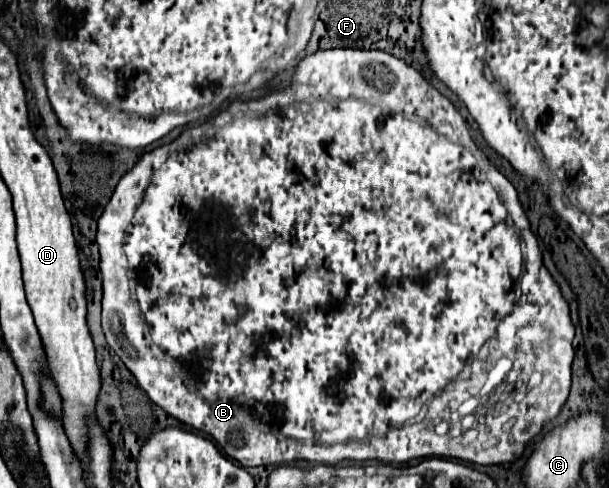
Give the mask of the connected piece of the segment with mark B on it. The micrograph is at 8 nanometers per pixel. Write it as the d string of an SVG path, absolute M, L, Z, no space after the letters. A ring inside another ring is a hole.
M329 49L329 51L317 51L313 55L307 55L305 59L301 59L297 63L289 87L279 89L279 91L271 91L271 93L267 93L267 95L263 95L259 99L247 99L247 101L235 99L225 111L221 111L217 117L213 117L213 121L205 121L205 123L201 123L197 127L189 127L173 143L167 143L163 147L157 147L153 151L143 153L141 159L135 163L135 167L129 169L121 177L117 187L115 187L115 191L113 191L113 195L111 195L111 199L109 199L101 219L99 219L97 245L99 245L99 253L101 253L103 290L101 324L109 347L121 357L125 367L135 375L139 387L149 395L149 399L155 405L159 405L165 413L169 413L171 417L175 417L183 425L211 435L217 441L217 445L231 459L239 461L243 467L291 465L295 461L307 461L311 465L321 465L321 463L323 465L337 465L341 461L364 462L371 461L371 459L390 464L404 464L411 461L411 459L421 459L421 457L447 457L447 459L451 457L451 459L467 461L467 463L479 463L479 465L483 466L493 465L493 463L507 463L507 461L515 461L517 457L523 455L527 443L531 443L531 439L543 429L543 425L547 421L557 417L557 413L561 411L561 407L563 407L563 403L567 401L567 395L569 395L571 363L573 363L575 355L574 347L571 345L575 337L575 325L571 321L569 305L563 299L559 285L555 283L555 279L551 277L547 267L543 265L543 255L541 255L541 249L539 249L538 239L531 231L531 225L527 215L525 215L525 211L523 211L523 207L521 207L517 190L476 145L469 131L467 131L465 119L455 109L455 105L447 97L443 97L435 87L431 87L421 77L419 71L409 67L403 59L397 59L397 57L393 57L393 55L385 53L385 51ZM523 265L525 265L525 271L527 271L527 279L519 279L521 273L523 273ZM127 271L133 271L135 273L135 281L141 283L143 287L147 287L147 299L143 299L143 301L131 301L129 299L129 277L127 277ZM535 323L543 325L543 329L535 327ZM515 359L519 359L519 363L523 365L521 369L523 369L525 375L525 369L532 369L532 374L527 379L523 379L521 369L513 367ZM511 370L520 371L516 382L504 382ZM531 376L535 376L537 381L530 385ZM500 384L513 384L513 390L510 392L512 393L511 397L508 397L508 400L501 402L501 404L497 403L491 411L488 411L485 415L486 423L483 423L482 426L473 427L465 432L461 430L460 422L462 418L475 413L477 406L480 404L480 399L478 400L477 398L483 398L483 389L495 388Z

